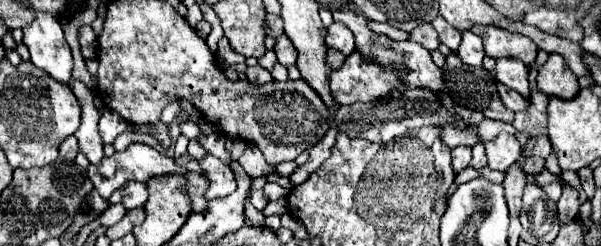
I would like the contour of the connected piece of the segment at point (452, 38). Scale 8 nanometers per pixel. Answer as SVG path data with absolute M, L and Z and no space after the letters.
M437 16L431 24L437 30L441 44L449 46L451 50L457 50L459 48L459 44L461 44L461 32L457 28L453 28L451 24L447 24L445 18L441 18L441 16Z

